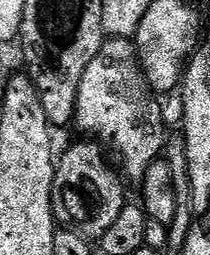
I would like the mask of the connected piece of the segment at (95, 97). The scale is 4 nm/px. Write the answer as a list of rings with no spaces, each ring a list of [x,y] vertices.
[[[109,38],[103,48],[99,48],[99,56],[95,56],[91,64],[87,64],[87,72],[83,72],[77,97],[75,126],[85,133],[82,135],[100,140],[110,151],[113,149],[117,153],[116,161],[126,179],[141,180],[149,173],[151,164],[162,157],[165,148],[165,114],[157,102],[160,102],[158,95],[154,94],[149,81],[145,79],[145,73],[141,71],[141,59],[137,56],[136,45],[127,38]]]

